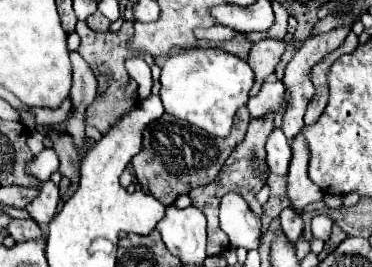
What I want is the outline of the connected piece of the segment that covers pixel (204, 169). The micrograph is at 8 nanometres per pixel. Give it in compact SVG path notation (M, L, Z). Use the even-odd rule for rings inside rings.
M242 107L234 117L234 131L226 137L212 137L206 131L184 123L168 113L164 113L160 119L152 121L144 129L142 149L132 159L132 171L142 187L148 187L148 191L164 205L170 205L176 201L176 197L186 195L190 189L208 185L216 179L220 173L224 161L232 153L236 145L240 145L246 137L246 129L250 123L250 113L246 107Z

